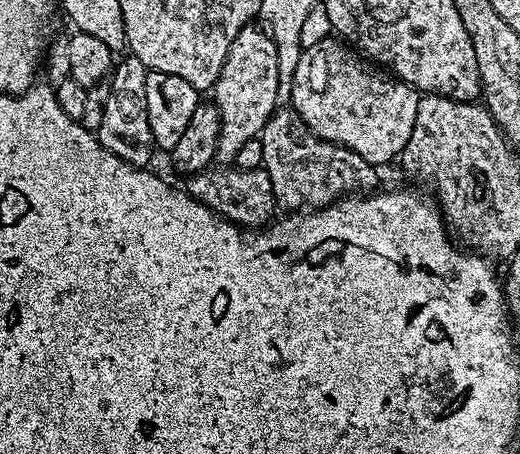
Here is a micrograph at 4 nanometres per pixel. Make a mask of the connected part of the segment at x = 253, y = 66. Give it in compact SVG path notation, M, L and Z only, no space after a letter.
M248 24L237 32L213 87L213 101L221 116L221 132L215 153L215 162L219 164L234 163L237 152L249 140L262 135L265 124L279 106L277 45L266 29L258 28L255 24Z

